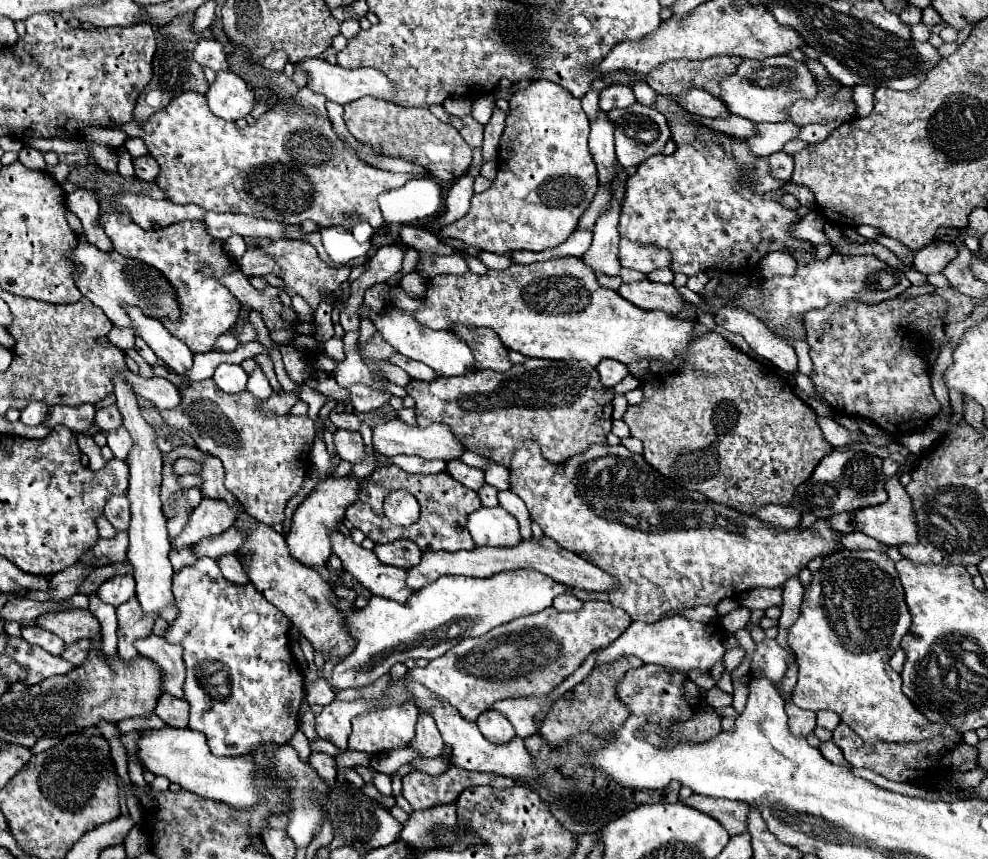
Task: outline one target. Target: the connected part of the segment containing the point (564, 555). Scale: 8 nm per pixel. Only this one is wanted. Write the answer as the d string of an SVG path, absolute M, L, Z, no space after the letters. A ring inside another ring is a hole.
M530 537L528 541L522 541L516 547L510 549L500 549L500 547L476 547L472 551L458 551L458 553L448 553L448 551L434 551L434 553L424 553L420 565L408 569L408 587L412 587L414 591L426 587L428 583L436 581L442 575L466 575L466 577L492 577L496 573L502 571L512 571L512 569L534 569L540 571L548 577L552 577L558 583L564 583L568 587L576 587L576 589L584 589L584 591L600 591L606 593L610 589L614 589L618 585L618 579L608 575L606 571L602 571L600 567L588 563L586 559L582 559L580 555L560 549L558 543L550 537L542 537L542 539L534 539Z

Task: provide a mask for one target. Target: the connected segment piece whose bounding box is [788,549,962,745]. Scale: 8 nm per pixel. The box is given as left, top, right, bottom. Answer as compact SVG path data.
M836 551L824 557L822 571L814 573L810 587L804 593L802 613L798 621L788 629L788 645L796 653L800 665L798 683L792 693L792 701L800 709L820 711L830 709L840 715L864 743L874 745L878 741L888 743L918 743L944 735L946 739L960 739L962 735L948 723L930 723L914 703L902 693L902 677L890 669L888 661L900 647L900 639L908 631L912 617L904 603L904 589L900 587L894 563L880 551Z

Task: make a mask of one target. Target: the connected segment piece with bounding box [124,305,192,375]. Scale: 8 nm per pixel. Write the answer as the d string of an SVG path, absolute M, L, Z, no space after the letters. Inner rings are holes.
M126 305L124 311L128 313L136 335L140 335L156 357L162 359L174 373L184 375L192 367L192 351L180 343L180 339L170 335L158 319L146 317L138 307Z

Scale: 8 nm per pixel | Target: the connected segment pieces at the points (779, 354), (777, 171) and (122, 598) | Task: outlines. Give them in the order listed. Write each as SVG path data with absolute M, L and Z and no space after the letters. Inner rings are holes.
M720 307L716 315L716 323L732 333L742 335L752 351L756 351L762 359L772 361L782 371L794 373L798 369L798 359L794 349L786 341L782 341L776 333L772 333L750 311Z
M778 151L778 153L772 153L768 157L770 165L772 165L772 175L784 179L784 181L790 181L792 177L792 169L794 169L794 159L792 155L784 153L784 151Z
M126 575L126 577L108 579L106 583L100 585L100 589L96 593L104 603L110 603L110 605L118 607L134 595L134 577Z

